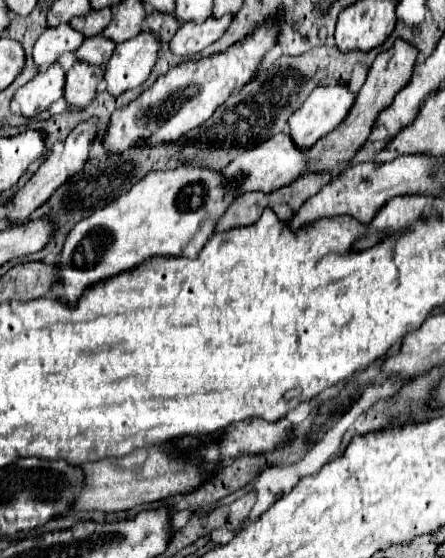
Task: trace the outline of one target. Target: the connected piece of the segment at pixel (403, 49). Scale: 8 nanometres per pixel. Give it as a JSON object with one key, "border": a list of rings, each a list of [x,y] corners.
{"border":[[[396,38],[392,48],[380,52],[368,72],[368,78],[364,82],[364,86],[358,92],[358,98],[348,114],[348,118],[342,122],[342,126],[338,126],[334,132],[326,134],[326,138],[318,140],[312,148],[310,148],[310,156],[316,158],[316,166],[314,172],[324,172],[324,170],[336,170],[340,166],[348,166],[348,162],[352,160],[352,156],[356,154],[356,150],[368,140],[370,136],[370,128],[378,116],[380,110],[384,110],[396,96],[396,92],[406,86],[406,82],[412,76],[412,68],[416,64],[418,58],[418,48],[410,42],[406,42],[404,38]]]}

